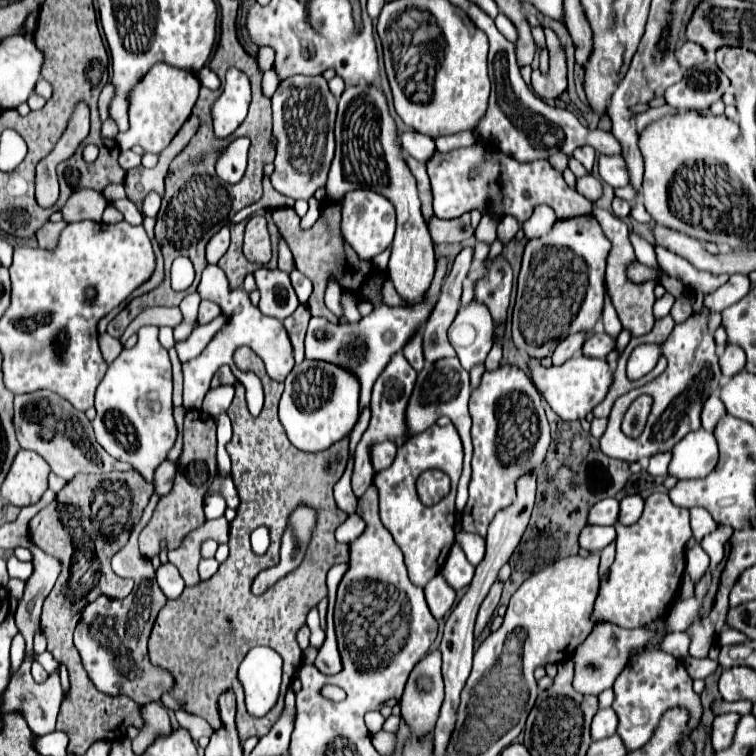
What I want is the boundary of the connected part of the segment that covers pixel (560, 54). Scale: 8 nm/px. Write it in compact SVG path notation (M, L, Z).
M546 27L544 35L550 55L550 67L546 75L539 69L532 71L532 89L542 99L556 99L566 91L566 53L552 29Z

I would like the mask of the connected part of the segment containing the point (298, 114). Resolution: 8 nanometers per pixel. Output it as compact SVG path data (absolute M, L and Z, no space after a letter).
M296 75L282 81L272 95L274 135L278 139L272 185L286 197L310 199L316 189L324 187L326 175L334 157L334 117L336 99L328 89L326 79Z

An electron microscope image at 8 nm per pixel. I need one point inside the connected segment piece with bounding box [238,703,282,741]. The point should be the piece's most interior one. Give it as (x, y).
(247, 726)

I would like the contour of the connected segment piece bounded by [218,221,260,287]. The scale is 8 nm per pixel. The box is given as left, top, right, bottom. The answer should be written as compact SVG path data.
M244 221L238 225L230 225L230 233L232 233L232 243L226 251L226 255L222 255L222 259L218 261L218 267L224 269L228 281L232 287L240 287L244 281L246 273L252 273L254 269L258 269L260 265L250 263L244 253L242 253L242 235L244 235Z

